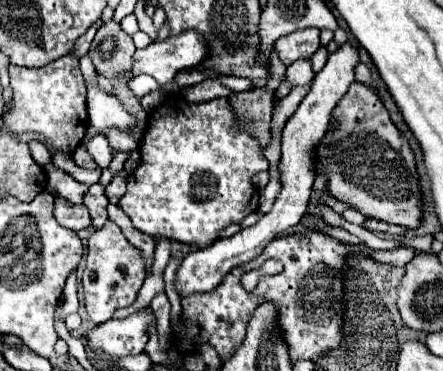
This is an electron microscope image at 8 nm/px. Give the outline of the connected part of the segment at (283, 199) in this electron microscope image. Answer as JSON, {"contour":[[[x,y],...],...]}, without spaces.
{"contour":[[[349,43],[341,45],[335,53],[329,55],[327,65],[323,67],[321,73],[315,75],[309,93],[303,97],[301,105],[297,107],[297,111],[293,113],[283,129],[283,145],[281,145],[283,157],[279,163],[281,191],[273,203],[273,209],[267,215],[263,215],[255,225],[241,229],[237,235],[229,239],[219,239],[207,249],[191,251],[183,259],[183,265],[179,267],[175,275],[175,289],[179,295],[189,295],[195,291],[201,291],[201,293],[213,291],[221,283],[223,275],[227,275],[227,271],[231,271],[235,265],[255,259],[271,239],[275,239],[277,235],[285,233],[287,229],[295,227],[301,221],[301,217],[307,211],[307,203],[309,203],[309,195],[311,195],[311,187],[315,179],[315,151],[313,149],[319,147],[319,139],[323,139],[323,135],[327,133],[335,105],[339,103],[339,99],[343,99],[349,85],[355,81],[357,63],[359,63],[359,53],[355,47],[349,47]]]}

